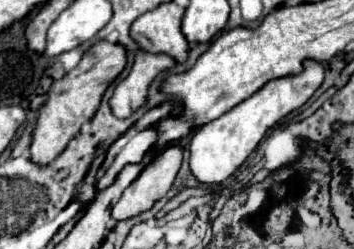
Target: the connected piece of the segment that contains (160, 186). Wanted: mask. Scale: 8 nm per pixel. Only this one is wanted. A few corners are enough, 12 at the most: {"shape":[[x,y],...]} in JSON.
{"shape":[[183,146],[165,148],[121,194],[113,218],[149,210],[171,188]]}

